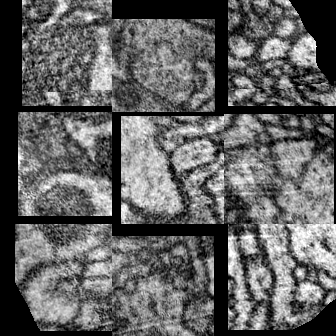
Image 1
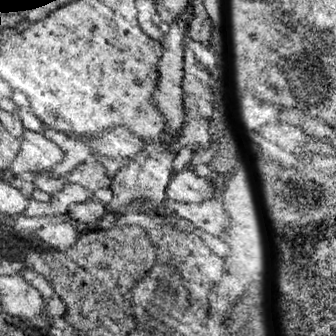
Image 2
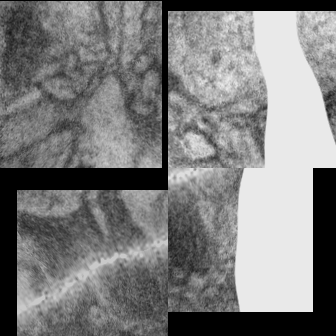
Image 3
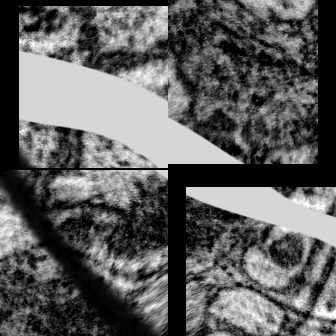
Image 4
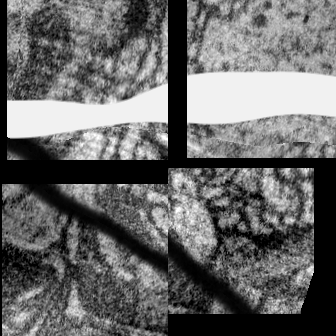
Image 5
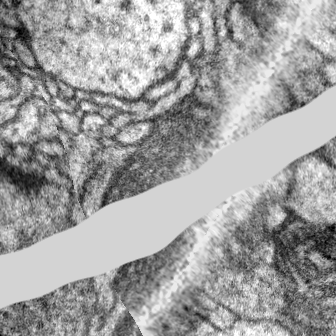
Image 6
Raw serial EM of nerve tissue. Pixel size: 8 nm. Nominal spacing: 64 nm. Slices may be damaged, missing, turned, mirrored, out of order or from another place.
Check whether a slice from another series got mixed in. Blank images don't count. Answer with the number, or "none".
4

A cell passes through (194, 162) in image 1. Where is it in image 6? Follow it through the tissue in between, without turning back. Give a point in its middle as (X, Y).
(135, 132)

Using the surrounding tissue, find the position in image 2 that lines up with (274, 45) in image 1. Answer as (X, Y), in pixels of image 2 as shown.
(25, 222)

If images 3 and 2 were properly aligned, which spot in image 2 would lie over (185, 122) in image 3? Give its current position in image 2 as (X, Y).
(191, 164)

